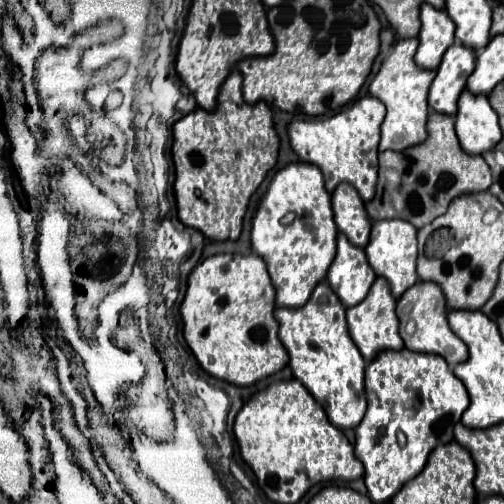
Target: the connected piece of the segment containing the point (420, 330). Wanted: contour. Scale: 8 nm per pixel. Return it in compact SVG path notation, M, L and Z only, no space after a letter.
M423 280L413 284L397 300L397 316L399 316L399 322L401 322L399 332L401 332L401 338L405 342L405 348L419 350L419 352L429 352L429 354L439 354L451 366L459 364L461 360L467 358L465 344L461 344L461 340L457 340L457 336L453 336L453 330L447 324L447 306L445 306L445 296L443 296L439 284L423 282Z

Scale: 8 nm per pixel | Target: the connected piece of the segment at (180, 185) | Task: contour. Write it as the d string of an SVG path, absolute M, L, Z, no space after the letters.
M237 68L231 70L231 74L225 78L219 96L217 106L213 112L205 112L203 108L195 108L181 120L173 124L173 164L175 164L175 198L177 198L177 216L179 220L203 232L207 238L213 240L237 240L241 234L241 222L249 204L251 194L259 188L259 184L265 180L267 172L277 162L277 150L279 150L279 138L273 130L271 110L265 102L247 104L243 100L241 92L243 76Z

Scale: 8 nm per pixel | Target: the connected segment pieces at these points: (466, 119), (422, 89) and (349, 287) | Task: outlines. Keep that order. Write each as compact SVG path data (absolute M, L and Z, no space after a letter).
M467 88L461 92L455 130L461 148L467 154L483 154L501 140L499 116L493 112L487 96L473 96Z
M399 38L391 54L383 60L379 72L369 84L369 94L379 98L387 106L387 116L381 124L381 144L379 152L383 150L405 150L409 146L415 146L417 142L423 142L427 138L425 122L429 116L429 104L427 104L427 92L429 84L433 82L435 72L423 70L415 64L413 56L417 50L419 40L417 38Z
M339 234L337 254L327 272L327 282L339 296L341 304L347 308L359 304L367 296L373 280L375 272L367 262L365 250L357 248L347 240L347 236Z

